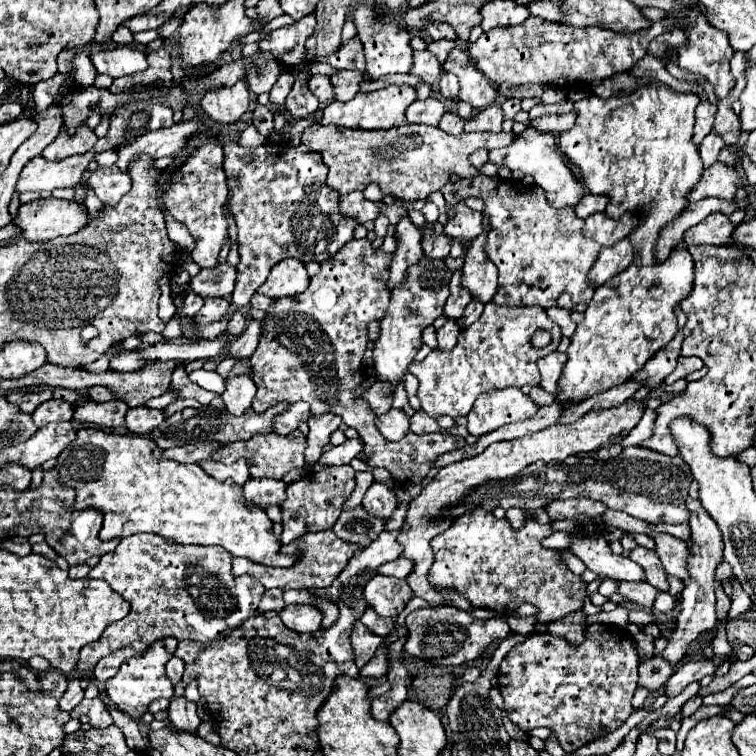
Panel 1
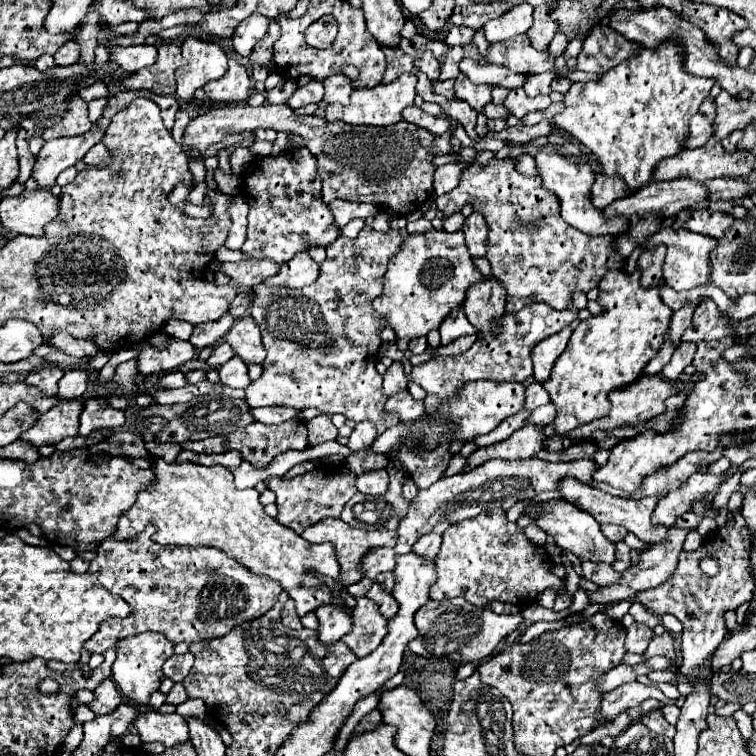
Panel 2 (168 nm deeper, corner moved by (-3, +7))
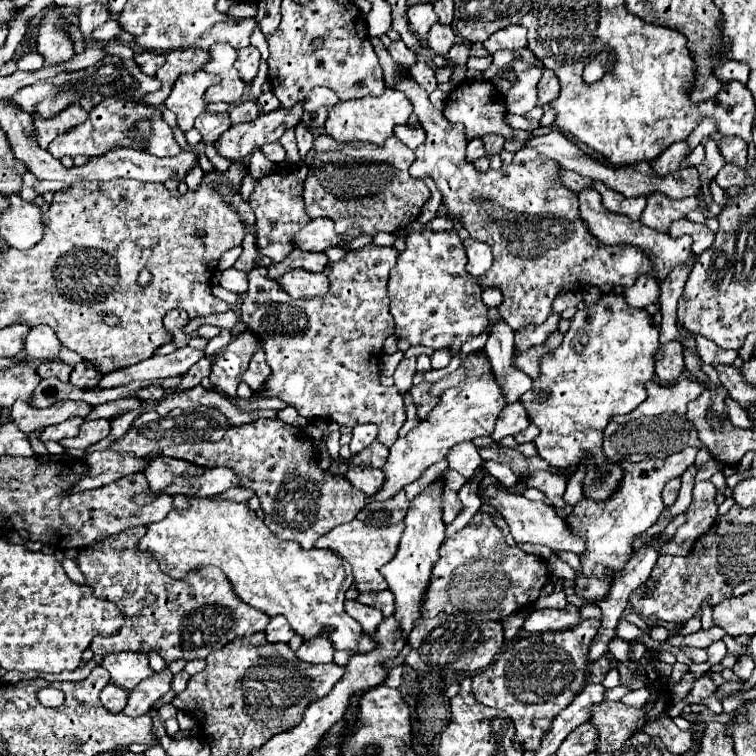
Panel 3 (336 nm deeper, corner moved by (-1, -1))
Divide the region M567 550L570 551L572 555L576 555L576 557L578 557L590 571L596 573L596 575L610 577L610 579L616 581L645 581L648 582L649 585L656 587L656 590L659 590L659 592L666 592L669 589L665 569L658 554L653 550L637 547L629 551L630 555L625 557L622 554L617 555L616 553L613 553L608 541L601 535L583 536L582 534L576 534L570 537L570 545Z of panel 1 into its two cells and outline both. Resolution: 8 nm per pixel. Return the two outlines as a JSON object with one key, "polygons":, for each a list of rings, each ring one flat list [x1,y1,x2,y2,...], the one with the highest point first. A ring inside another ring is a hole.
{"polygons":[[[572,535,567,549,576,555,582,563,596,575,610,577,616,581,637,582,645,580,645,573,640,565,629,557,613,553,608,541,601,535]],[[637,547,629,551,629,559,640,565,641,570,645,573,645,582,656,587,659,592,668,591,669,583,667,581,667,574,660,561,658,554,650,549]]]}

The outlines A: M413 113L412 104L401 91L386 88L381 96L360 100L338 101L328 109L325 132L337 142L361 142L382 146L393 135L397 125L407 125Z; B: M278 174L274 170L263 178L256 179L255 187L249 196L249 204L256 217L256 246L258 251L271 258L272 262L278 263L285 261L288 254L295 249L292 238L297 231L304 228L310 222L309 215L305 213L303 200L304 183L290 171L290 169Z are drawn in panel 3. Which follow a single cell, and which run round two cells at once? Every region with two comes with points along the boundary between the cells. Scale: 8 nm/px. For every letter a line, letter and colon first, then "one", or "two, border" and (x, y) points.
A: one
B: one

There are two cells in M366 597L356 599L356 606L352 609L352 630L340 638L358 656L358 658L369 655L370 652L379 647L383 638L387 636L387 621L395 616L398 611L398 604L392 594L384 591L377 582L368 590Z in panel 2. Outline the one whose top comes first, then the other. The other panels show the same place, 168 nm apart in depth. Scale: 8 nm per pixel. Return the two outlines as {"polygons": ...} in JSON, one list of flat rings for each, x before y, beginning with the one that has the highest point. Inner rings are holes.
{"polygons":[[[375,582,368,591,366,598,371,599,372,602,377,605,379,613,383,615,387,621,393,618,398,611,398,604,395,597,384,591,377,582]],[[366,597,356,599,352,617,352,630,340,639,358,658,362,658,377,649,387,636,387,619,379,613,377,605]]]}

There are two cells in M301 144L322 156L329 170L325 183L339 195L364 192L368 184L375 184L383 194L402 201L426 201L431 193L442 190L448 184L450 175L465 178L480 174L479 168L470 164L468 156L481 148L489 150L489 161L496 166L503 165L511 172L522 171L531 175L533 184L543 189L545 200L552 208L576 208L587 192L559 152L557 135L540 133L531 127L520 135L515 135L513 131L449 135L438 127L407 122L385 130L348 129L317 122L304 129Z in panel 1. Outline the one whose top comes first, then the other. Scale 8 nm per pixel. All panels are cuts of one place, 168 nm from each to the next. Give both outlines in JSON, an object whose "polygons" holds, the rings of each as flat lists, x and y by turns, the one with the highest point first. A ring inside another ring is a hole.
{"polygons":[[[317,122,304,129,301,144,322,156,329,170,325,183,336,194,364,192,368,184,375,184,383,194,402,201,426,201,431,193,448,184,450,175,465,178,480,174,479,168,472,166,468,159,473,151,508,147,515,136,513,131,449,135,438,127,407,122,385,130,348,129]],[[527,127,522,134,515,136,514,142,508,147,489,150,489,161,496,166,508,167,511,172,522,171,531,175,533,184,543,189,545,200,555,209,576,208,576,204,587,192,584,184,576,179,570,167,566,165,563,154,559,152,555,134,540,133]]]}

